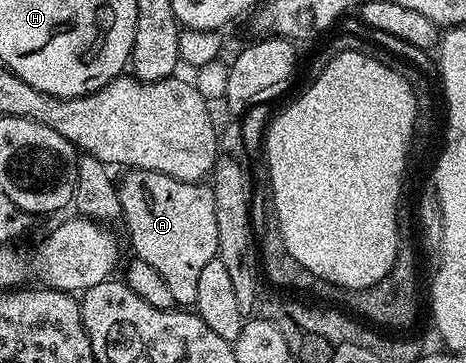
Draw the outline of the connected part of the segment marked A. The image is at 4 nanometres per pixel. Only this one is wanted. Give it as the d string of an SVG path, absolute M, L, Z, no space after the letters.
M131 169L125 175L127 177L118 185L118 198L122 204L121 220L126 221L126 229L130 232L133 256L150 264L159 275L164 275L164 283L168 283L172 290L175 306L193 307L196 303L196 287L200 283L200 271L204 271L204 266L218 255L213 188L202 181L177 181L147 169Z

